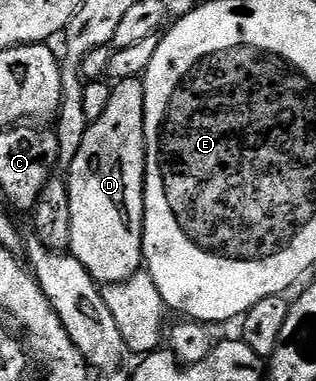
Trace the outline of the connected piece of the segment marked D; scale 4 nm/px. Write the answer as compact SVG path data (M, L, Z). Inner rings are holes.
M136 77L118 80L111 88L111 99L103 115L95 119L89 126L87 135L83 135L83 147L79 147L79 155L67 166L67 180L71 195L71 243L69 249L83 267L93 276L94 281L104 285L119 284L133 277L143 265L143 235L145 234L145 82Z

